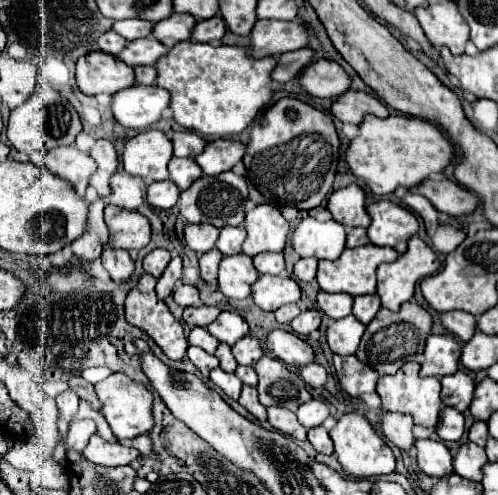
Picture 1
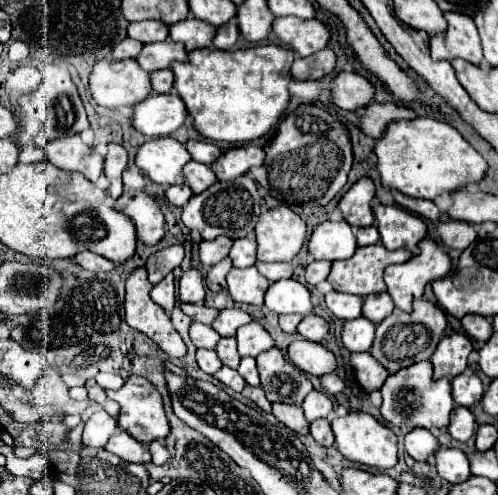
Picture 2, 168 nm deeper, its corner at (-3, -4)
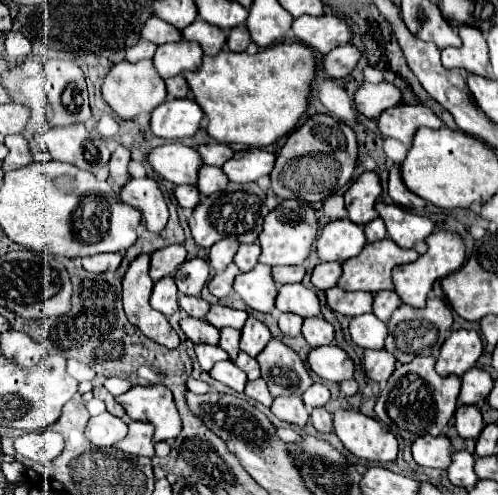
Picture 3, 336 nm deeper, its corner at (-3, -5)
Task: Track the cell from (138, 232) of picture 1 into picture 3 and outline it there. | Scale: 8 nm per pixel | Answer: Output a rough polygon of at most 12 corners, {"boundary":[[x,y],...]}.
{"boundary":[[129,179],[119,197],[141,211],[147,231],[165,229],[167,211],[159,185]]}

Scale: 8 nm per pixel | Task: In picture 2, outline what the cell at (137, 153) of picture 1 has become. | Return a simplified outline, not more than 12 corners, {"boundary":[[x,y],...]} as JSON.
{"boundary":[[171,136],[147,140],[135,158],[157,184],[183,184],[191,154]]}

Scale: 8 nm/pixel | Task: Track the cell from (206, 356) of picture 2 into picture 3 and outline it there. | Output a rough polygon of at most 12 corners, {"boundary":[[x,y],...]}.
{"boundary":[[195,345],[203,371],[229,355],[219,345]]}

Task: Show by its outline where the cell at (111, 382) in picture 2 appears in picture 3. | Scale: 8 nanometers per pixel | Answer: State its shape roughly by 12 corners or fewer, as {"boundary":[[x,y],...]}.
{"boundary":[[109,377],[105,381],[109,393],[121,395],[131,387],[129,381]]}

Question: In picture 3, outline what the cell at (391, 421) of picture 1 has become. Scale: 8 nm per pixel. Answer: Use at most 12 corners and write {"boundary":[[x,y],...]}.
{"boundary":[[421,435],[411,445],[421,467],[447,469],[451,441]]}

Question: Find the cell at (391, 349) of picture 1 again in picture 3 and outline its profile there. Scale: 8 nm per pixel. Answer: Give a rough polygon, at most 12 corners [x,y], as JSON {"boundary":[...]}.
{"boundary":[[443,299],[401,305],[385,351],[399,363],[439,355],[453,315]]}

